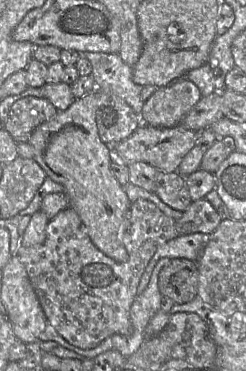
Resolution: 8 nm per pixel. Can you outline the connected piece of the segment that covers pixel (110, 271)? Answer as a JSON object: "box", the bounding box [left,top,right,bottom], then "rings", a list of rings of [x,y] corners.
{"box":[17,199,222,348],"rings":[[[138,199],[131,203],[128,217],[124,221],[122,242],[128,252],[128,260],[120,263],[105,255],[93,244],[77,212],[67,207],[49,220],[45,241],[30,247],[21,245],[17,257],[26,268],[47,321],[70,344],[80,348],[93,348],[111,335],[129,336],[133,332],[130,308],[137,296],[141,275],[158,247],[180,235],[191,233],[210,235],[222,219],[222,216],[206,199],[193,201],[177,220],[165,215],[152,202]]]}

